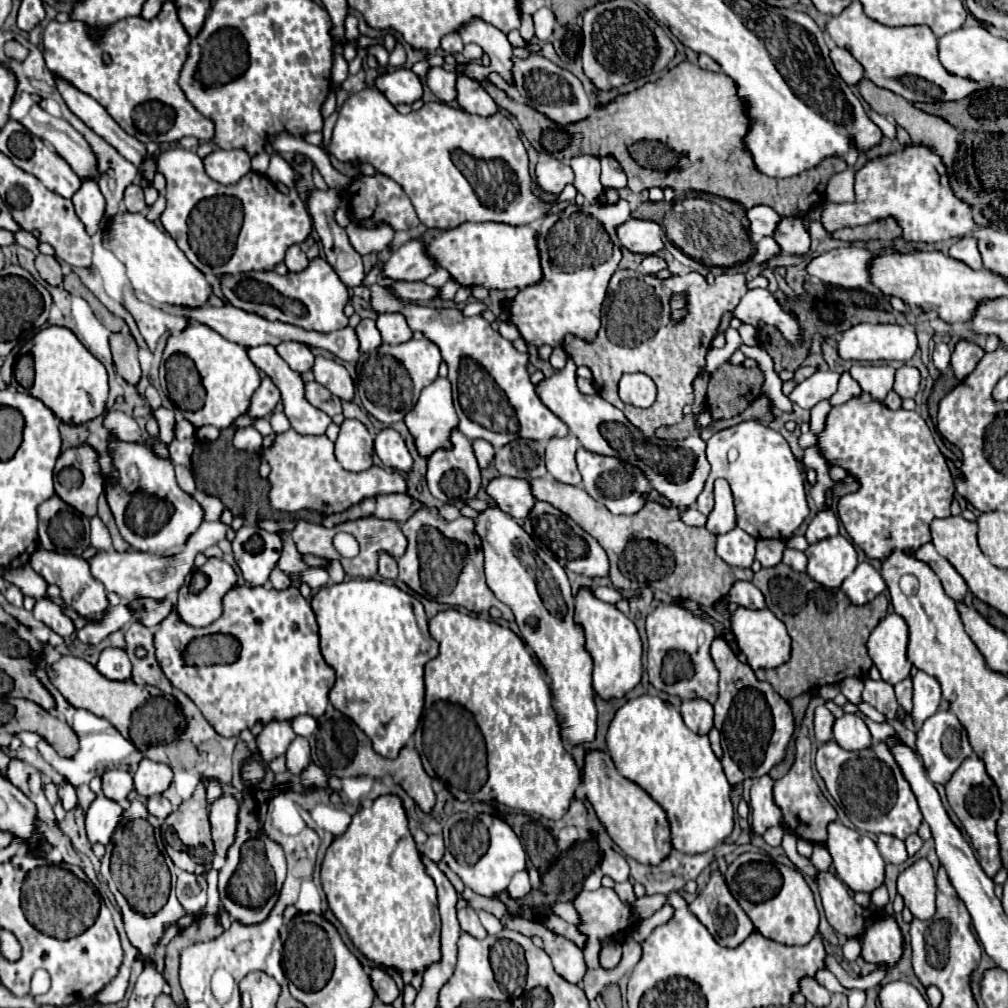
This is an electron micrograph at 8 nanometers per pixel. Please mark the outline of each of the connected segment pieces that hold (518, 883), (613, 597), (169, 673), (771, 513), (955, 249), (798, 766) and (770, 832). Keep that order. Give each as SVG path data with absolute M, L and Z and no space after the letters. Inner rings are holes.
M524 869L524 871L518 871L518 873L512 877L512 881L510 881L510 885L508 885L508 893L510 893L510 897L514 897L514 899L520 899L520 897L524 897L524 895L530 893L530 879L528 879L528 871L526 871L526 869Z
M596 587L596 590L594 589L593 593L600 600L611 604L616 604L621 599L625 599L618 590L611 587Z
M236 585L224 595L224 613L214 621L214 625L196 629L184 625L176 613L170 613L162 623L158 633L154 635L156 657L164 671L164 675L186 693L196 707L204 713L206 721L220 733L222 737L236 737L244 729L252 729L254 723L272 723L272 721L292 721L298 715L312 715L318 719L328 705L328 693L334 685L334 671L328 667L320 653L318 645L318 625L312 613L310 603L300 595L298 589L288 587L276 591L272 587L250 587ZM210 633L228 633L236 637L242 645L240 657L232 665L210 665L210 667L188 667L184 661L184 649L188 641Z
M742 421L740 425L714 433L708 439L706 457L712 469L704 485L704 491L696 501L696 507L700 513L710 515L714 507L712 483L714 479L724 477L732 487L736 525L744 529L748 535L752 535L754 539L786 541L808 517L810 509L808 509L806 491L804 491L804 477L790 451L790 445L778 431L766 425L760 425L758 421Z
M966 237L966 239L956 241L956 243L950 247L950 257L966 263L966 265L972 267L972 269L984 269L984 267L982 267L980 251L976 249L976 239L972 239L972 237Z
M798 737L796 739L796 761L792 765L792 769L788 771L788 775L784 775L780 781L774 783L774 803L780 807L782 811L782 823L784 827L788 827L790 831L796 833L796 837L810 841L810 843L818 843L818 845L826 845L826 827L834 821L838 821L838 813L836 809L828 803L828 799L822 795L812 769L810 769L810 753L812 753L812 743L808 737Z
M768 827L768 829L766 829L766 833L764 833L762 837L764 837L764 841L766 841L768 845L778 847L778 845L782 843L782 835L784 835L782 827Z

